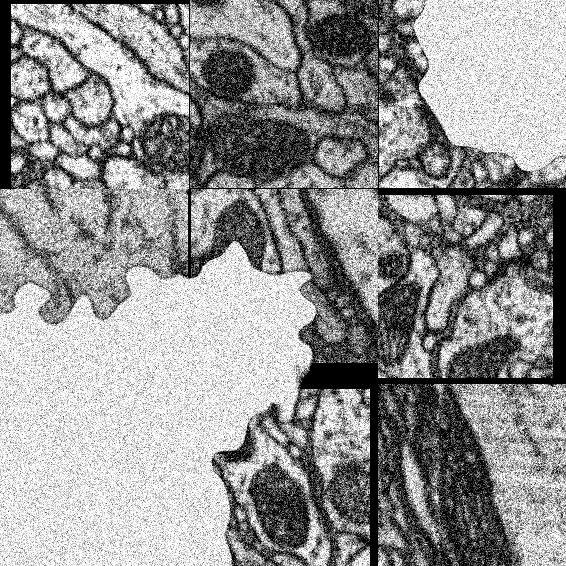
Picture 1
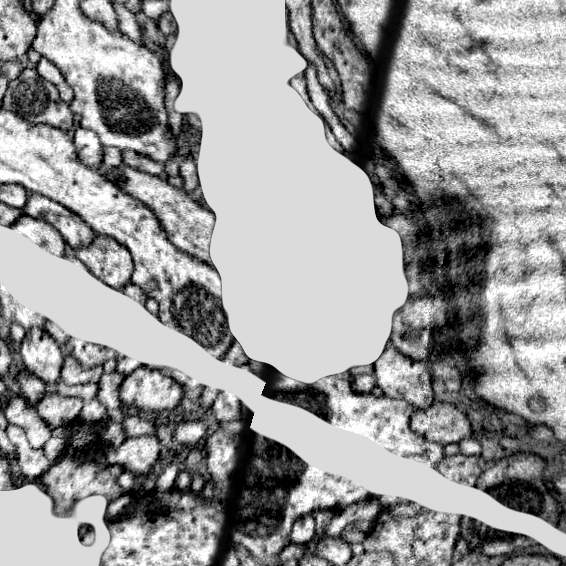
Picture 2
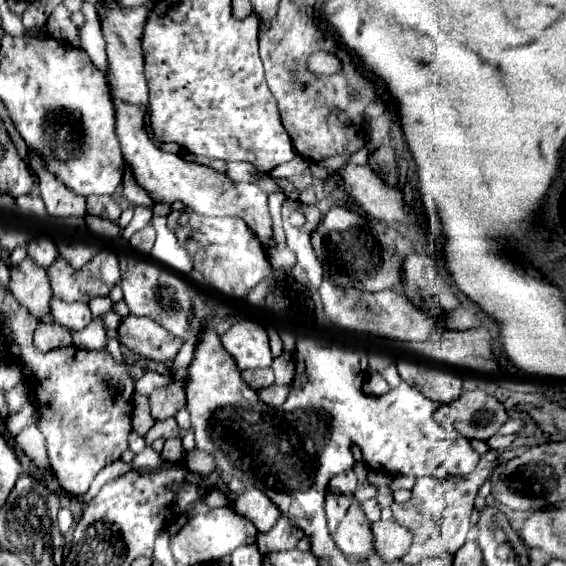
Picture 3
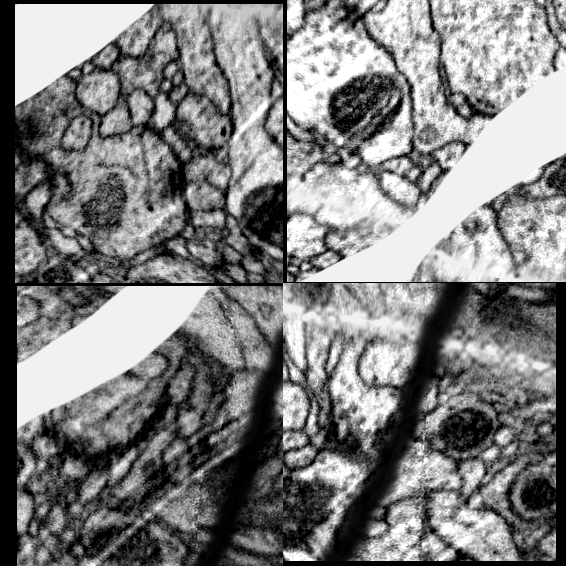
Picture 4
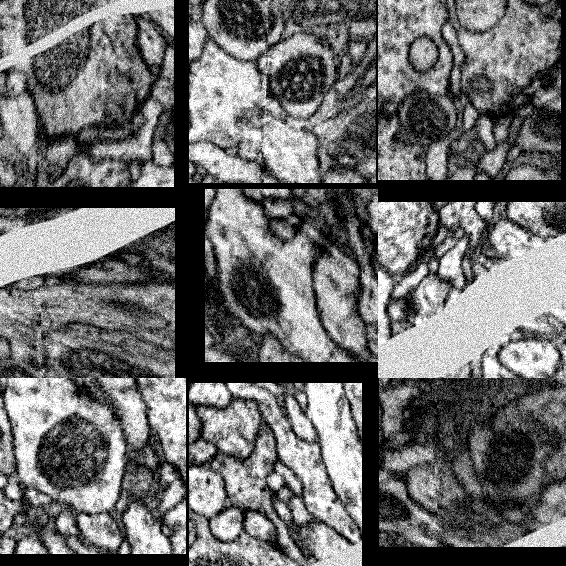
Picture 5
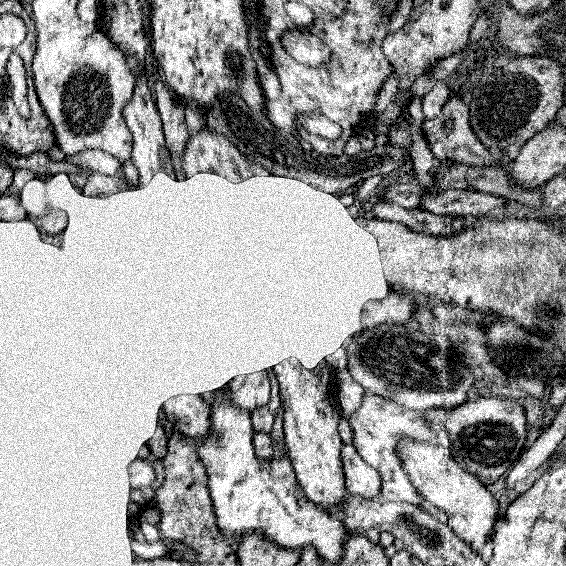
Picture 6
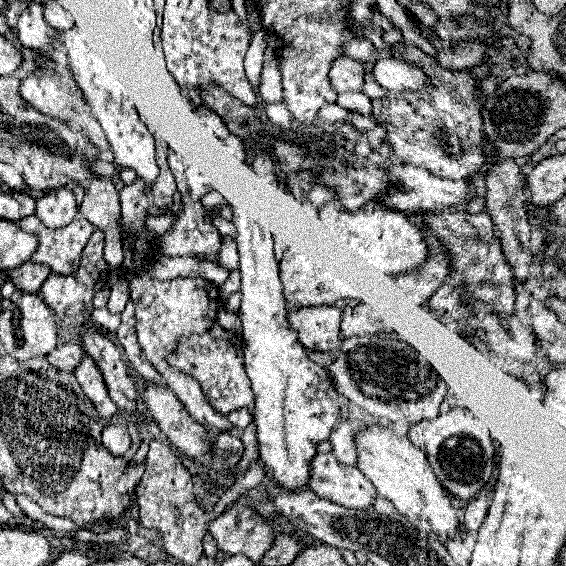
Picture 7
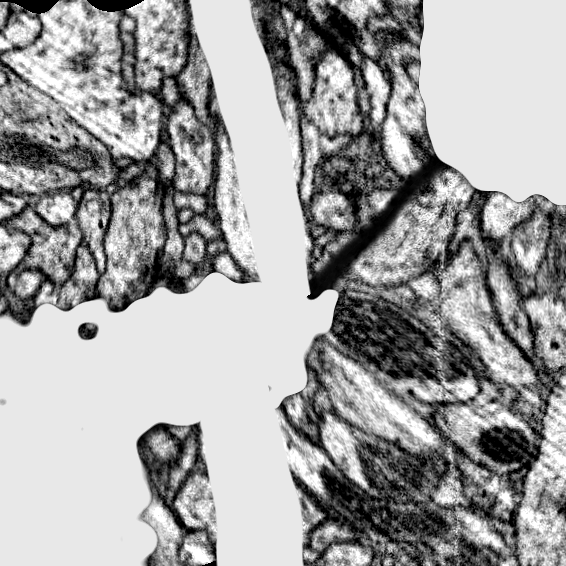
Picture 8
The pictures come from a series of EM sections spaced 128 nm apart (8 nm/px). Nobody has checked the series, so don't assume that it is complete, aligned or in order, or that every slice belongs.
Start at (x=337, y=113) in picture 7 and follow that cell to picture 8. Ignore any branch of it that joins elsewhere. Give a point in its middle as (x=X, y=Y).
(x=314, y=147)

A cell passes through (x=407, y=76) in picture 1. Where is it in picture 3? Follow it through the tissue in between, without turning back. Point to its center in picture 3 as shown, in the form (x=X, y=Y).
(x=122, y=523)

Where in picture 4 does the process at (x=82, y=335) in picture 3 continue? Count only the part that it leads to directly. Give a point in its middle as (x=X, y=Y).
(x=163, y=115)

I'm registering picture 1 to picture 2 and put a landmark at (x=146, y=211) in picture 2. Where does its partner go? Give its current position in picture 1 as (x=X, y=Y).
(x=127, y=45)

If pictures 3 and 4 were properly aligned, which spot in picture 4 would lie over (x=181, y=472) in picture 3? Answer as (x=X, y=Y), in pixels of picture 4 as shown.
(x=235, y=251)

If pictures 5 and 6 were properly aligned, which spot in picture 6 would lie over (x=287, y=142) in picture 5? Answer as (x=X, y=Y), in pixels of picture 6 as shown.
(x=471, y=508)

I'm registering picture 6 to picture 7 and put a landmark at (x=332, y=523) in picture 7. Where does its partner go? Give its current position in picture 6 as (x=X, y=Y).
(x=361, y=516)

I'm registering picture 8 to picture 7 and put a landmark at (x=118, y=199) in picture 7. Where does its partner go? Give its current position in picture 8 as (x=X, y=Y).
(x=113, y=206)

